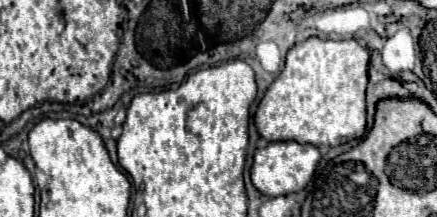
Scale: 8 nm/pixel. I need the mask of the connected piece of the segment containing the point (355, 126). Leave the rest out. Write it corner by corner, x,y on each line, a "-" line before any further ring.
308,38
286,54
286,68
266,90
254,122
268,142
296,140
314,146
340,146
366,132
366,84
370,52
358,40

